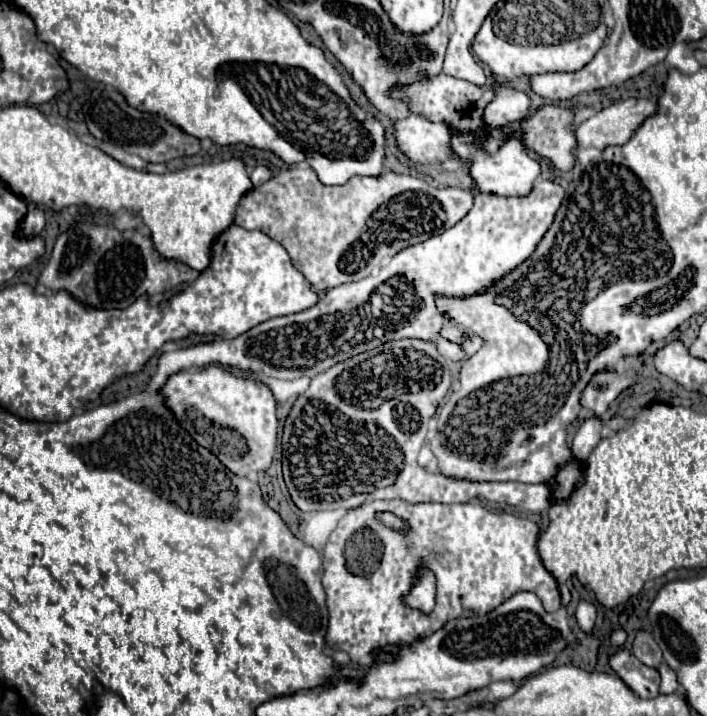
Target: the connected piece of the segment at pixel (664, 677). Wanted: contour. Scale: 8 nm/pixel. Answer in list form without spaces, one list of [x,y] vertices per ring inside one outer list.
[[[661,663],[659,673],[661,673],[661,687],[659,687],[659,691],[661,691],[661,693],[675,693],[677,687],[679,687],[675,671],[673,671],[667,663]]]

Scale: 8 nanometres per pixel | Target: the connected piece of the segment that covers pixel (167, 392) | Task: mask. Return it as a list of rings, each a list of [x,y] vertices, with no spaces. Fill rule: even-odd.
[[[209,365],[201,371],[171,375],[161,393],[193,439],[207,447],[235,475],[267,471],[277,447],[275,397],[267,385],[237,377],[219,365]]]

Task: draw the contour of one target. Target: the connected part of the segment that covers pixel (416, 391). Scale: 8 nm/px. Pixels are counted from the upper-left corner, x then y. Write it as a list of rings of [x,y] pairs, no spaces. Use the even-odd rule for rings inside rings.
[[[399,339],[399,341],[389,341],[385,345],[379,345],[377,349],[359,353],[357,357],[345,359],[333,367],[329,367],[325,373],[319,373],[311,379],[309,387],[305,393],[301,393],[297,397],[297,401],[293,403],[287,419],[285,419],[285,427],[283,427],[283,477],[285,477],[285,485],[295,501],[295,505],[301,511],[319,511],[319,509],[353,509],[363,501],[375,501],[375,499],[403,499],[409,505],[417,505],[417,503],[469,503],[473,499],[487,499],[487,501],[499,501],[499,503],[507,503],[517,507],[519,511],[525,513],[539,513],[543,509],[547,509],[551,505],[549,501],[549,487],[545,483],[539,485],[527,485],[527,483],[471,483],[471,481],[455,481],[455,479],[447,479],[441,473],[427,473],[425,469],[421,469],[415,461],[421,445],[425,443],[425,435],[427,435],[427,423],[429,419],[435,415],[435,409],[439,405],[439,401],[445,397],[447,393],[447,383],[445,377],[449,375],[449,363],[443,355],[439,355],[439,351],[435,349],[433,343],[421,341],[421,339]]]

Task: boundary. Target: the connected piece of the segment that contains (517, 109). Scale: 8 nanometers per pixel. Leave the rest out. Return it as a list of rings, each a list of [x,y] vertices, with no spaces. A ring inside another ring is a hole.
[[[499,87],[495,99],[485,107],[485,123],[495,129],[509,123],[519,123],[529,115],[531,99],[517,89]]]

